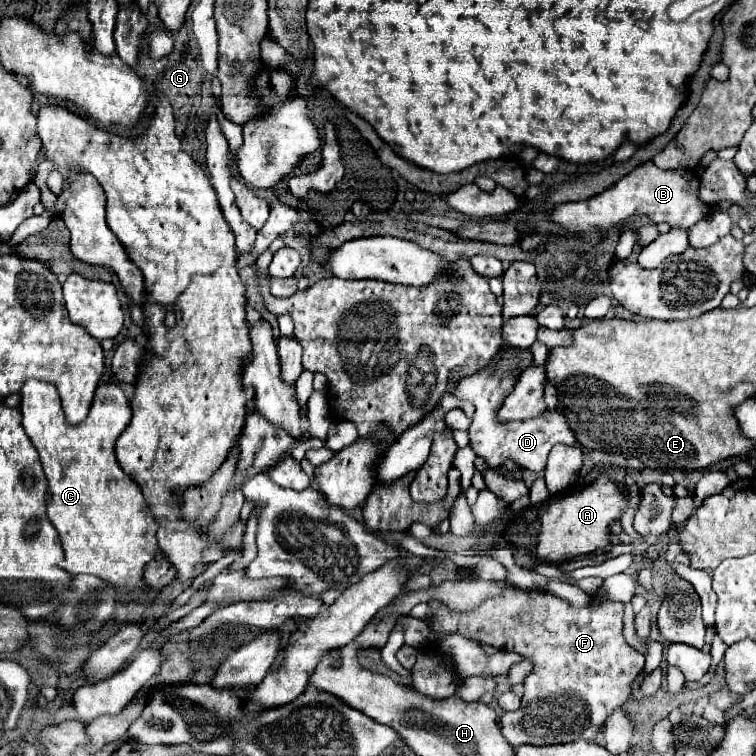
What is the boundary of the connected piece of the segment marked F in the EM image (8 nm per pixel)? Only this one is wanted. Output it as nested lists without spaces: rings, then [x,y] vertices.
[[[512,588],[496,598],[486,600],[470,614],[460,614],[446,606],[440,606],[432,618],[430,628],[438,638],[448,634],[462,634],[484,646],[488,644],[496,648],[512,648],[514,652],[528,658],[532,662],[532,672],[524,678],[526,698],[522,698],[522,706],[516,712],[504,712],[498,726],[502,736],[512,746],[522,746],[522,744],[550,746],[580,738],[594,740],[602,730],[606,718],[630,698],[630,684],[642,672],[644,656],[624,640],[622,612],[624,612],[622,602],[604,600],[578,608],[556,598],[550,592]]]

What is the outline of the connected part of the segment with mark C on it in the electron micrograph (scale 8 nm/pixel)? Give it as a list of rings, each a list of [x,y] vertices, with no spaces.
[[[26,380],[20,390],[20,412],[22,412],[22,426],[40,454],[46,480],[50,480],[46,496],[46,516],[58,530],[64,548],[64,560],[60,562],[60,566],[72,576],[74,574],[102,576],[102,580],[118,588],[120,596],[128,592],[146,594],[146,588],[142,588],[142,564],[146,564],[146,560],[150,560],[156,552],[158,522],[154,520],[146,504],[142,490],[128,474],[122,472],[114,454],[114,444],[132,418],[132,408],[124,390],[112,380],[100,382],[86,420],[82,424],[72,426],[64,418],[60,396],[54,384],[40,380]]]

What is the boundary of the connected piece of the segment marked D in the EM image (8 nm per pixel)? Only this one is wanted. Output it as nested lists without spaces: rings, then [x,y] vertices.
[[[502,356],[502,360],[482,372],[482,374],[474,374],[464,378],[458,384],[456,396],[462,400],[470,400],[476,406],[476,414],[470,426],[470,440],[472,440],[472,450],[482,456],[486,460],[486,464],[490,468],[500,468],[506,460],[516,462],[522,470],[532,470],[532,472],[540,472],[546,466],[546,458],[548,452],[556,446],[556,444],[566,444],[566,446],[576,446],[576,436],[566,420],[566,416],[558,410],[550,410],[546,414],[542,414],[540,418],[532,418],[532,420],[508,420],[508,422],[500,422],[498,420],[498,410],[502,408],[506,396],[514,390],[514,384],[518,382],[520,370],[518,370],[518,360],[516,356]]]

